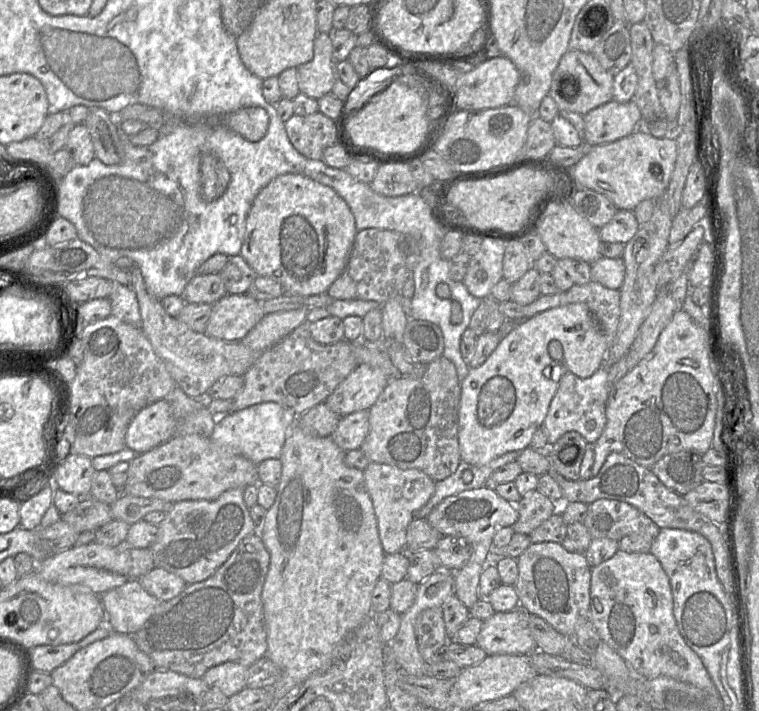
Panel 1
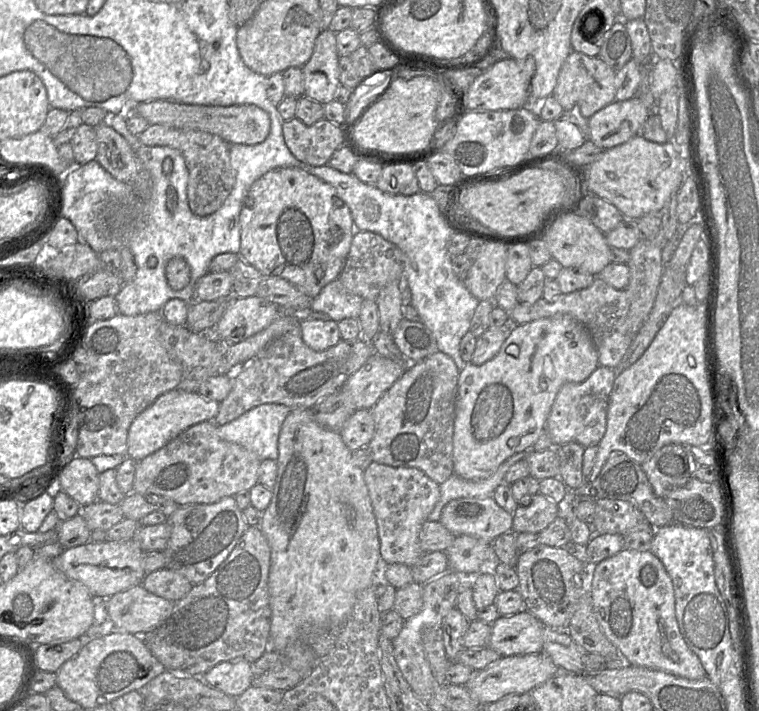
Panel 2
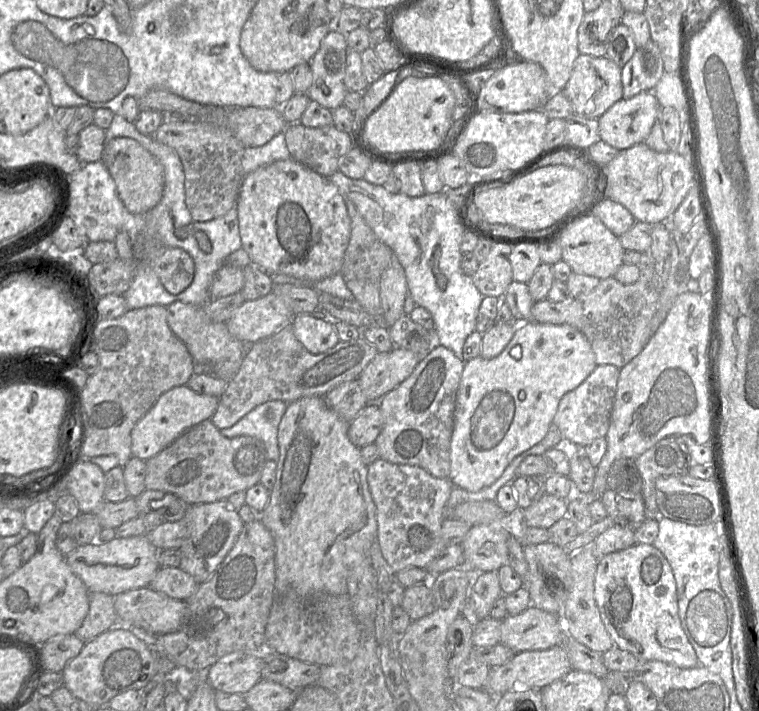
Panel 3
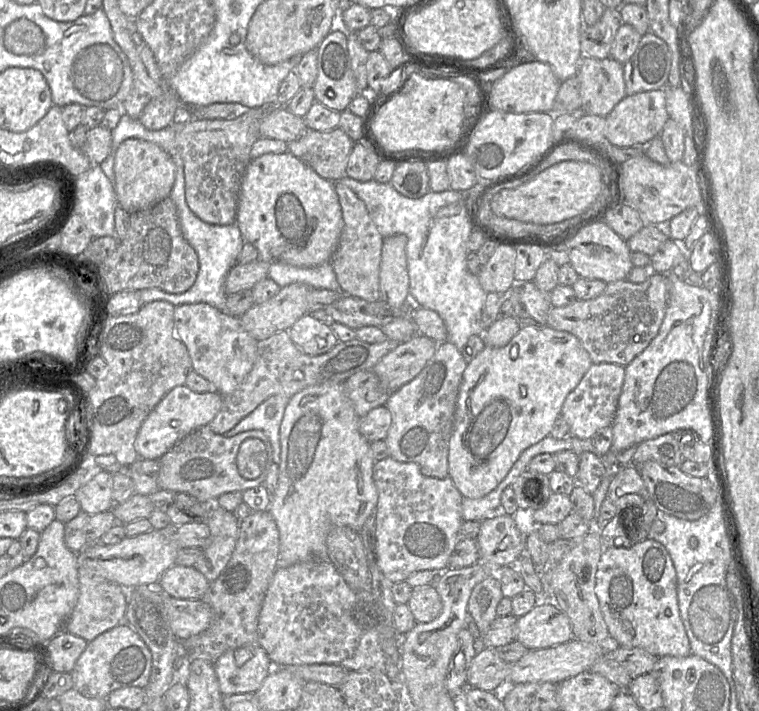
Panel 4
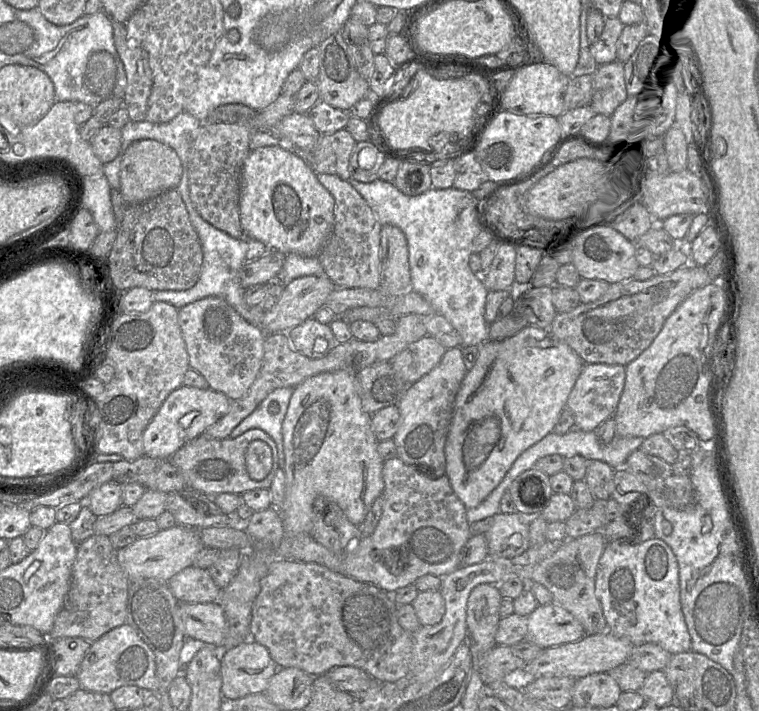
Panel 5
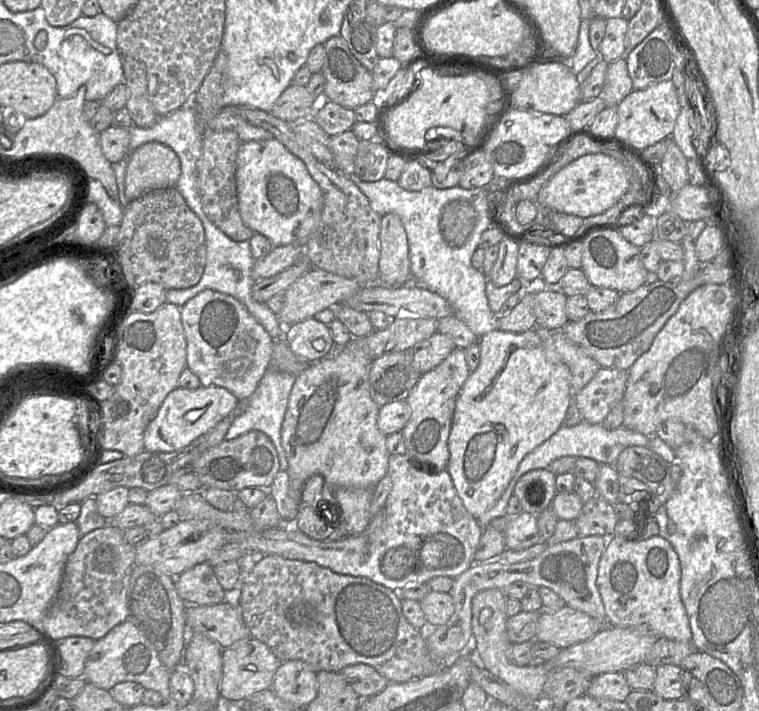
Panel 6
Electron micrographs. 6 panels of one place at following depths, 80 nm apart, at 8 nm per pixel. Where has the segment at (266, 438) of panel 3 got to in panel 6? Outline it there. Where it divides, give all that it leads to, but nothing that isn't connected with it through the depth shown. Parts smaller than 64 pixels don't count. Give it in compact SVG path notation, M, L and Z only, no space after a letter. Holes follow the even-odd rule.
M268 368L260 380L255 392L246 400L246 409L232 422L225 435L225 440L235 439L249 431L258 430L266 434L276 448L280 470L288 470L288 460L281 441L281 428L288 407L290 393L297 376Z

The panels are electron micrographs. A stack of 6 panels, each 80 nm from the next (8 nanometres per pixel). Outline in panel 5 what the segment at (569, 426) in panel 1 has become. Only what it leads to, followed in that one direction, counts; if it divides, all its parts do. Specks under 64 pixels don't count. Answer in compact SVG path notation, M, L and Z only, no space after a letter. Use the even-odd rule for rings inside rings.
M585 364L566 403L566 408L573 413L575 428L584 432L595 431L604 421L613 417L624 389L625 379L625 366Z

